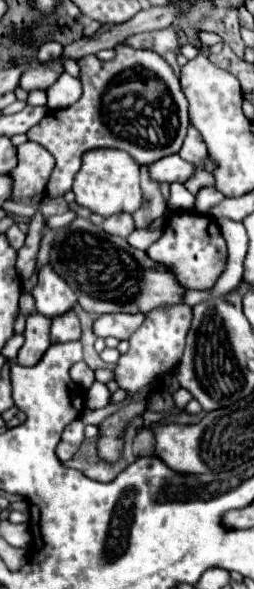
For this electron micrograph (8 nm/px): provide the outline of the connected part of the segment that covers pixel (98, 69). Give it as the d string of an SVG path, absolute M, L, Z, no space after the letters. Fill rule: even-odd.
M126 45L114 47L116 57L102 61L96 55L78 60L80 81L84 87L82 97L58 111L50 111L32 131L28 139L44 145L56 159L54 173L46 187L50 197L64 195L72 189L74 175L82 165L82 155L90 149L112 147L122 149L134 157L136 163L148 165L162 157L180 151L188 131L188 101L180 89L180 81L172 67L154 51L138 51ZM144 69L144 83L124 81L124 75ZM168 95L168 101L162 97Z

